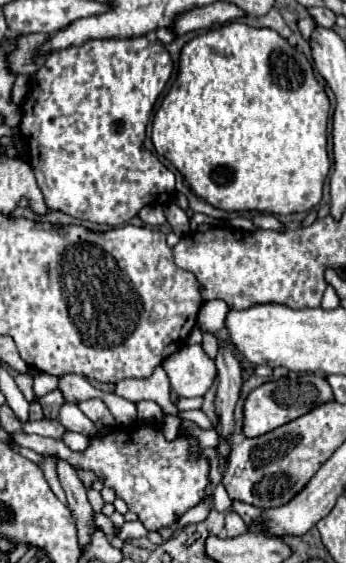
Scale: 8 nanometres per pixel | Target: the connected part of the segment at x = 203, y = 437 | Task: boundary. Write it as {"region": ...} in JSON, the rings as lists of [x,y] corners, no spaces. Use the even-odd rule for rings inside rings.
{"region":[[[183,422],[181,428],[189,428],[203,448],[215,448],[215,446],[219,446],[219,444],[223,442],[223,436],[221,436],[217,430],[201,430],[201,428],[199,428],[197,424],[193,424],[193,422]]]}

